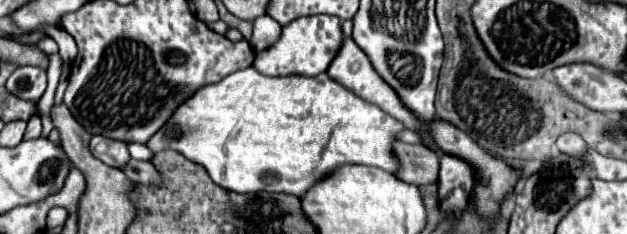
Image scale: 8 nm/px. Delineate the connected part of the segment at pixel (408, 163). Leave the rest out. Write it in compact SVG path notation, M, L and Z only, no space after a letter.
M397 142L395 152L401 160L401 170L395 174L397 178L415 184L435 184L439 174L439 156L437 152L425 148L425 146L411 146L405 142Z

